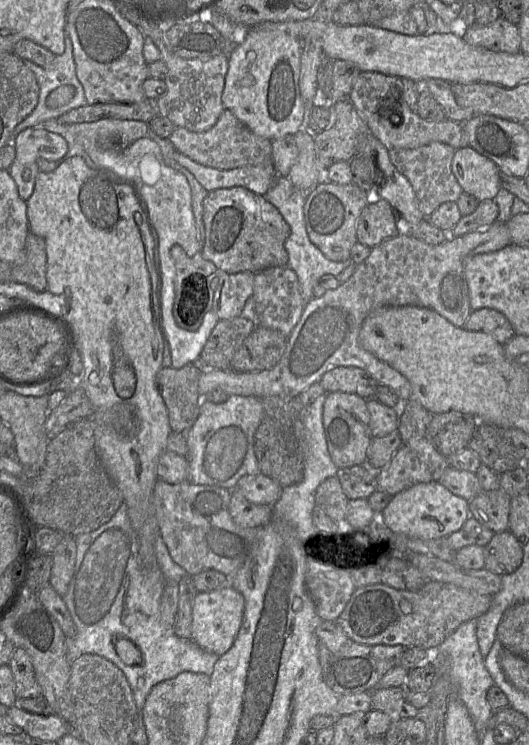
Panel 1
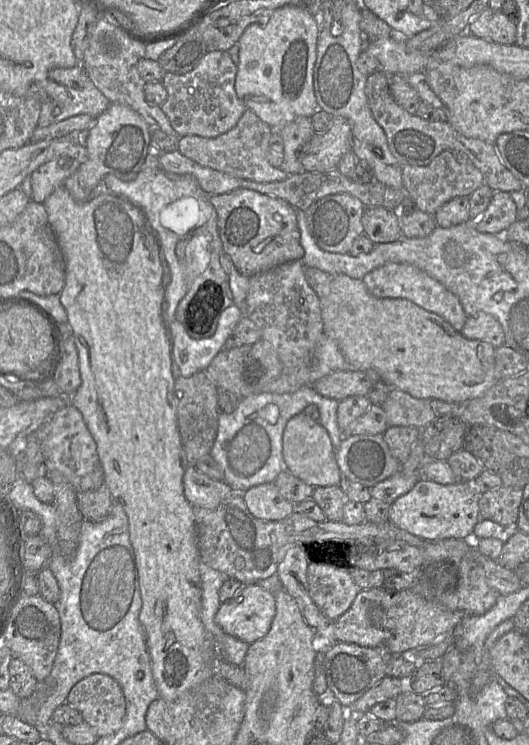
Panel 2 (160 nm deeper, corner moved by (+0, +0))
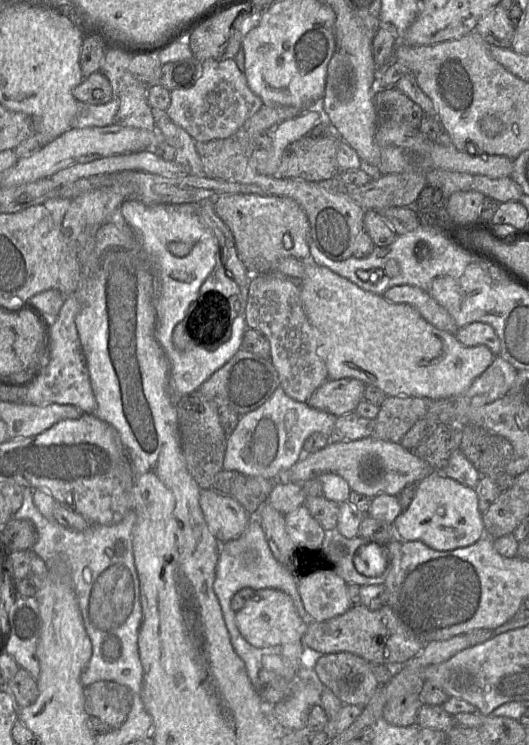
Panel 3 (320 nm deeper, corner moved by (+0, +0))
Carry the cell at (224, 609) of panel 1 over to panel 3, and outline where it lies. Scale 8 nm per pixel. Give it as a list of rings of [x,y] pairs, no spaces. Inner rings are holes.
[[[273,588],[255,590],[243,608],[236,612],[235,620],[241,635],[251,645],[258,649],[278,649],[295,668],[297,678],[300,668],[314,669],[314,661],[307,657],[302,644],[308,619],[298,612],[292,598],[285,592]]]

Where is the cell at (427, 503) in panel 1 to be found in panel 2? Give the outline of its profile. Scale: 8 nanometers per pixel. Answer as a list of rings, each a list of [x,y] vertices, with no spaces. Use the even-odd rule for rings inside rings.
[[[422,478],[409,492],[400,496],[391,504],[389,521],[398,529],[424,541],[467,539],[472,536],[474,527],[480,520],[478,496],[479,494],[473,488],[472,483],[456,482],[442,485]]]

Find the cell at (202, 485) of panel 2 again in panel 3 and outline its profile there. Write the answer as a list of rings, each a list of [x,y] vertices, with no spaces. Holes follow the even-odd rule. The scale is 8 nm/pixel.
[[[208,488],[200,491],[199,504],[219,545],[237,539],[245,531],[250,514],[235,499]]]

